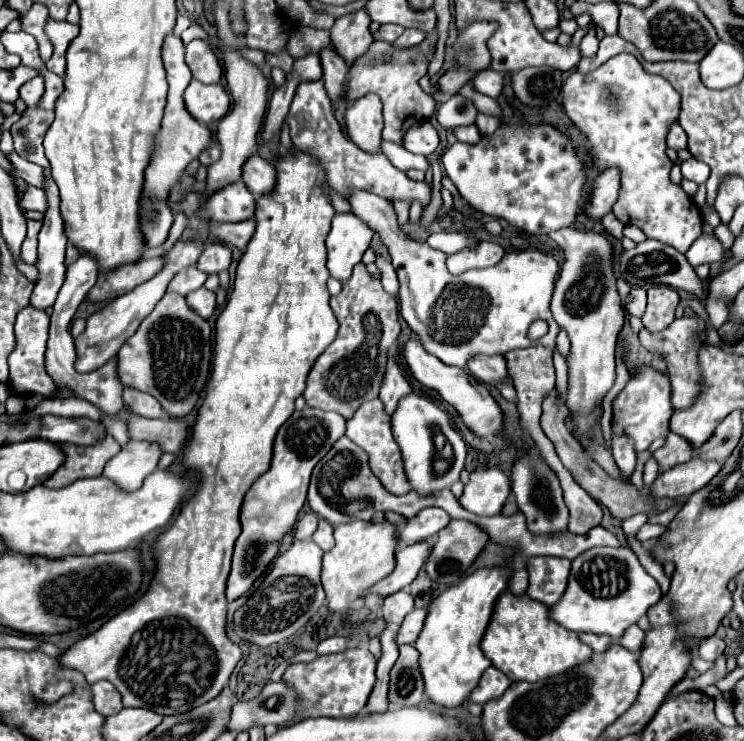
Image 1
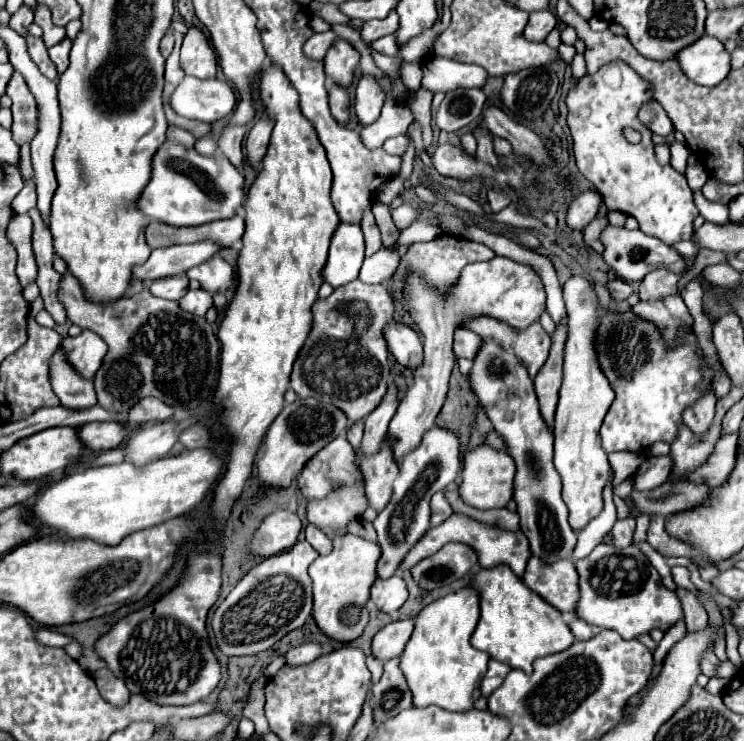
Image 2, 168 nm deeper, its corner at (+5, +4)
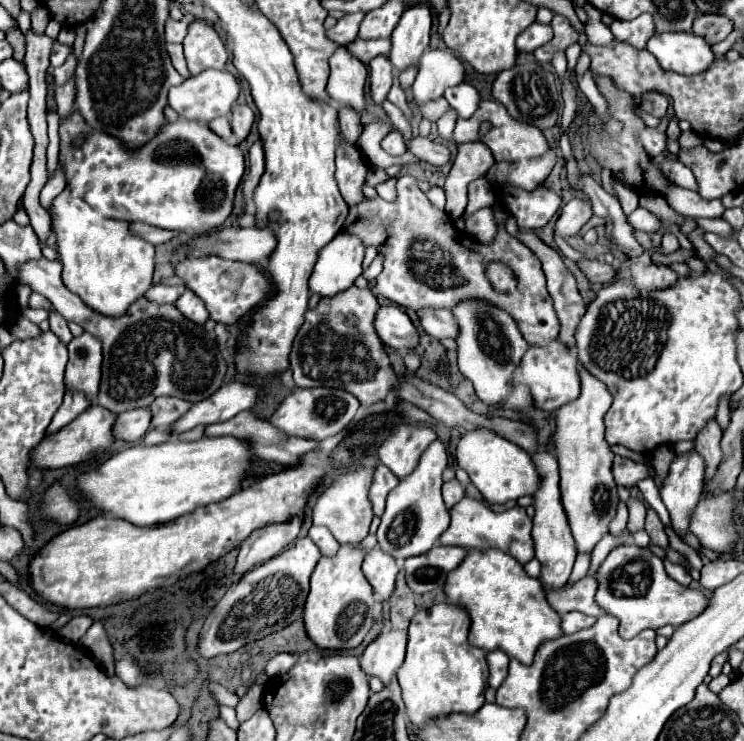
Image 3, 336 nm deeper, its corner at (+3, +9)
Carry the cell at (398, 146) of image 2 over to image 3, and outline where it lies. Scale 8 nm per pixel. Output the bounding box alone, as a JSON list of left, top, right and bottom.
[382,131,406,155]

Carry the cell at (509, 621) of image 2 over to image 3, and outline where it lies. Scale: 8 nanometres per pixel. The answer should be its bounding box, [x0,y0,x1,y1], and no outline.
[444,549,562,665]

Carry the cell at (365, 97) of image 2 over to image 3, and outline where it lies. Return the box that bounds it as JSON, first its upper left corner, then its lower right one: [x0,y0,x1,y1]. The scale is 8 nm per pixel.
[370,57,392,105]

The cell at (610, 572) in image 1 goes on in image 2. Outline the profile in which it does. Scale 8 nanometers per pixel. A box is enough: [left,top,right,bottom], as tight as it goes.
[576,544,684,640]

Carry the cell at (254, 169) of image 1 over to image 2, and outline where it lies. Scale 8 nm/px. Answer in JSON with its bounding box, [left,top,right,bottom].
[218,126,246,168]

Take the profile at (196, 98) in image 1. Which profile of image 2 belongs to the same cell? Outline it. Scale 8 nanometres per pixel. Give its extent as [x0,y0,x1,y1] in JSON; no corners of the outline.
[170,76,236,124]

